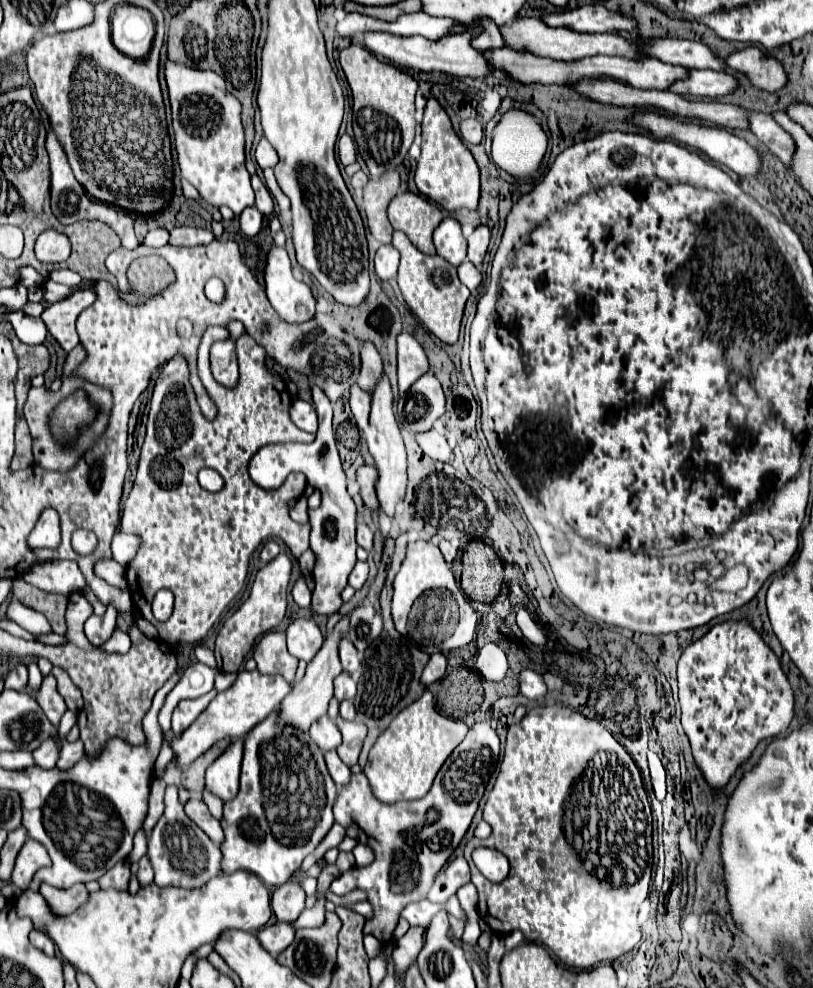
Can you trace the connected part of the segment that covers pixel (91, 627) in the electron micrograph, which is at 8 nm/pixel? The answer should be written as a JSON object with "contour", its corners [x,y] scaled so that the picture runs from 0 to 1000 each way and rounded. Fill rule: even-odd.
{"contour":[[[139,612],[132,614],[129,622],[127,624],[119,624],[119,622],[112,622],[107,629],[105,629],[105,643],[107,647],[114,651],[114,653],[127,653],[139,637],[141,637],[141,624],[144,624],[144,616]]]}

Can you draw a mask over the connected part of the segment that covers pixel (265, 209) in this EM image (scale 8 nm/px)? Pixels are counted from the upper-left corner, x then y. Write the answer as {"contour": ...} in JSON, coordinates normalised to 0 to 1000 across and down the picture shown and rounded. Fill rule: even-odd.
{"contour":[[[316,177],[309,179],[309,185],[311,185],[311,193],[314,193],[314,210],[321,214],[321,216],[336,216],[336,201],[333,201],[333,195],[328,193],[328,189],[321,185],[321,181]]]}

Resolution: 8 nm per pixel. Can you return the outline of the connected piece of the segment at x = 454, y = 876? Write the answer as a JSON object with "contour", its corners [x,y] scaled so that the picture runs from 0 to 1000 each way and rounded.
{"contour":[[[569,865],[560,867],[555,873],[550,873],[540,886],[535,888],[535,894],[528,902],[528,910],[552,910],[567,896],[579,892],[578,878]]]}

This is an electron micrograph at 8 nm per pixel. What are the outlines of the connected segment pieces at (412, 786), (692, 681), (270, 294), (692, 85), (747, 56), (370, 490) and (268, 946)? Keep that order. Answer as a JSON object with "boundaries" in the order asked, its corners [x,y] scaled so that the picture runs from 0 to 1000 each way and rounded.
{"boundaries":[[[[523,699],[510,712],[498,716],[466,744],[461,754],[456,756],[459,766],[454,768],[446,782],[454,788],[459,805],[469,813],[488,813],[518,809],[530,799],[530,793],[555,764],[555,760],[569,750],[577,736],[569,730],[552,730],[540,724],[533,716],[530,699]]],[[[894,629],[879,633],[870,643],[850,651],[833,673],[838,734],[847,746],[852,766],[877,797],[889,797],[904,778],[919,770],[938,746],[953,746],[968,738],[975,728],[975,699],[961,677],[956,663],[941,653],[936,643],[916,629]]],[[[333,250],[328,254],[323,286],[331,307],[348,325],[373,327],[387,319],[385,297],[373,284],[360,280],[358,264],[351,252]]],[[[855,70],[847,72],[847,78],[843,82],[833,82],[825,92],[835,96],[855,96],[855,98],[872,98],[884,100],[897,94],[902,94],[909,88],[907,78],[889,74],[889,72],[875,72],[875,70]]],[[[924,46],[914,52],[904,52],[894,58],[894,68],[916,74],[929,88],[943,92],[958,92],[968,84],[968,74],[953,58],[943,58],[934,48]]],[[[446,471],[439,475],[439,487],[444,491],[444,503],[446,503],[446,509],[459,515],[459,517],[466,517],[466,507],[464,507],[464,501],[461,501],[461,489],[464,489],[464,475],[459,471]]],[[[338,932],[336,936],[328,936],[316,942],[316,950],[326,963],[331,963],[336,969],[341,969],[363,948],[363,940],[353,934]]]]}

